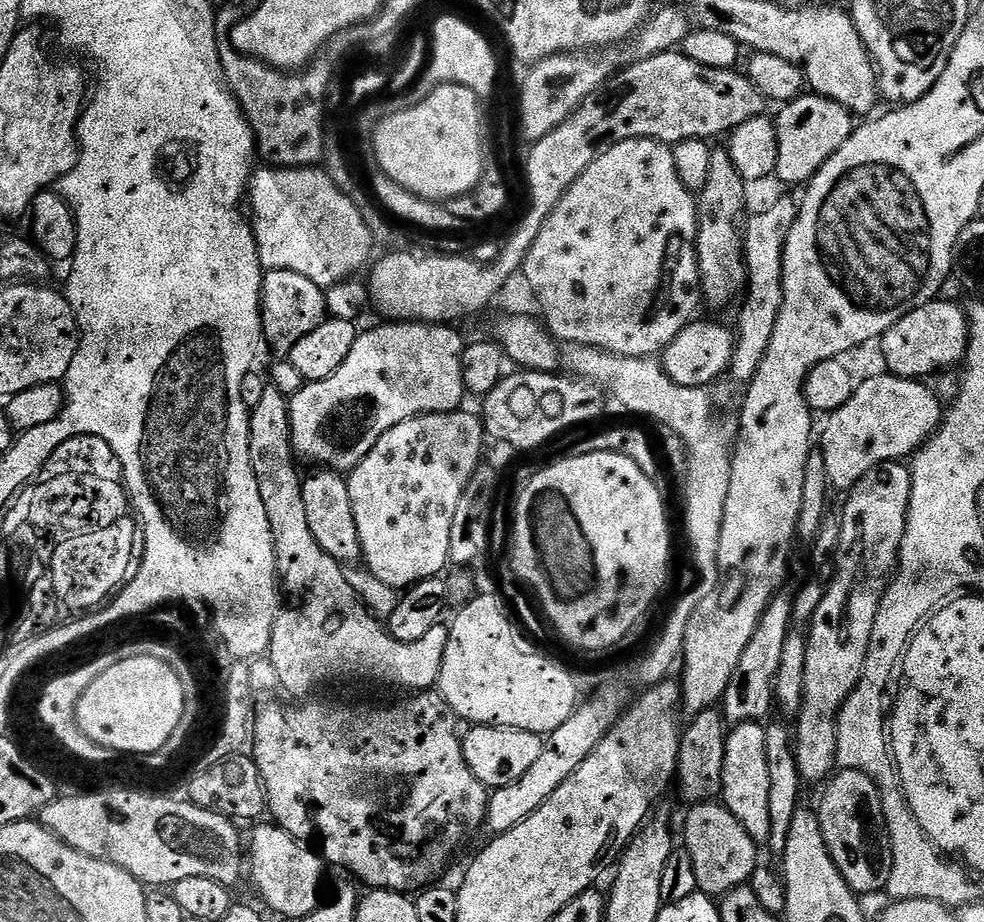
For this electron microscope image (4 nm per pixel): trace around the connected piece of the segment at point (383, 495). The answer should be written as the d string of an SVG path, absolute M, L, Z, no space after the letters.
M464 411L435 412L433 416L415 416L412 420L394 426L389 432L382 434L382 438L378 438L378 446L374 446L374 450L370 450L370 454L366 454L366 458L362 458L362 462L347 477L350 502L354 506L354 522L358 522L358 536L362 542L363 563L368 563L365 564L367 571L372 572L374 578L378 578L378 582L384 582L388 590L393 590L393 588L407 590L413 588L416 584L420 584L423 580L435 580L443 573L440 571L444 567L449 567L454 514L458 514L458 502L462 502L462 494L466 490L470 478L482 463L480 455L484 452L484 440L486 441L483 419L477 413L475 416L472 412Z

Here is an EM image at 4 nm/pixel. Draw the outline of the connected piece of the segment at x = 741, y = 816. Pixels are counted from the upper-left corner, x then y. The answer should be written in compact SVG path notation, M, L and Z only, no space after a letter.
M760 722L737 724L726 738L726 758L722 766L720 791L725 808L742 822L746 834L757 845L764 846L770 841L770 773L766 766L765 725Z

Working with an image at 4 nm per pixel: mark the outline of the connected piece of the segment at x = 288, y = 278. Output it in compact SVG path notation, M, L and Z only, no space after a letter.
M269 269L264 276L261 296L264 342L272 348L277 359L285 359L294 346L328 318L328 300L325 289L302 274L288 270Z

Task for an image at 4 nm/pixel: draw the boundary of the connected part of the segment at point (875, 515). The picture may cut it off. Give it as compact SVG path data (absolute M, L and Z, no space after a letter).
M893 462L890 464L881 464L880 467L875 468L864 477L855 488L851 489L848 500L848 509L842 515L842 523L840 525L840 547L838 549L839 555L844 555L840 560L840 569L836 572L836 577L833 578L832 584L830 580L830 587L825 591L822 598L822 606L818 606L818 610L814 614L810 631L807 633L806 639L808 642L808 649L806 650L806 690L804 691L804 701L802 702L802 710L800 715L794 720L794 751L796 754L796 761L798 762L798 770L800 771L801 781L808 782L808 780L827 781L833 775L834 769L837 767L838 761L836 758L836 747L838 746L838 734L836 733L836 726L838 717L840 715L840 708L850 698L852 691L860 684L860 679L864 673L864 664L868 661L868 647L870 646L870 638L874 630L874 618L878 618L878 610L880 603L884 597L884 591L889 586L890 577L893 575L894 569L897 567L900 558L900 548L904 545L904 535L906 534L906 526L908 525L908 507L910 506L910 494L912 493L912 473L909 465L904 462Z

